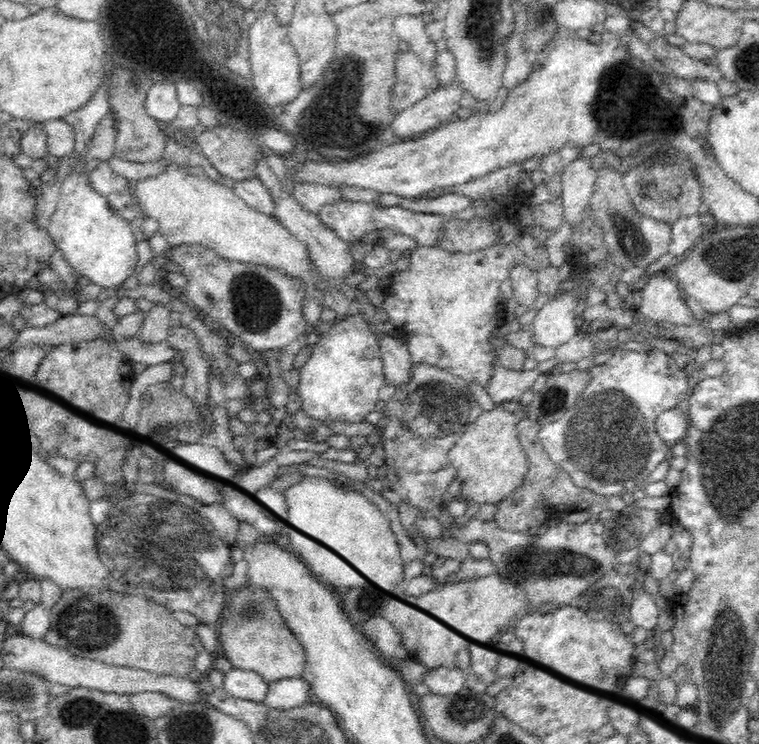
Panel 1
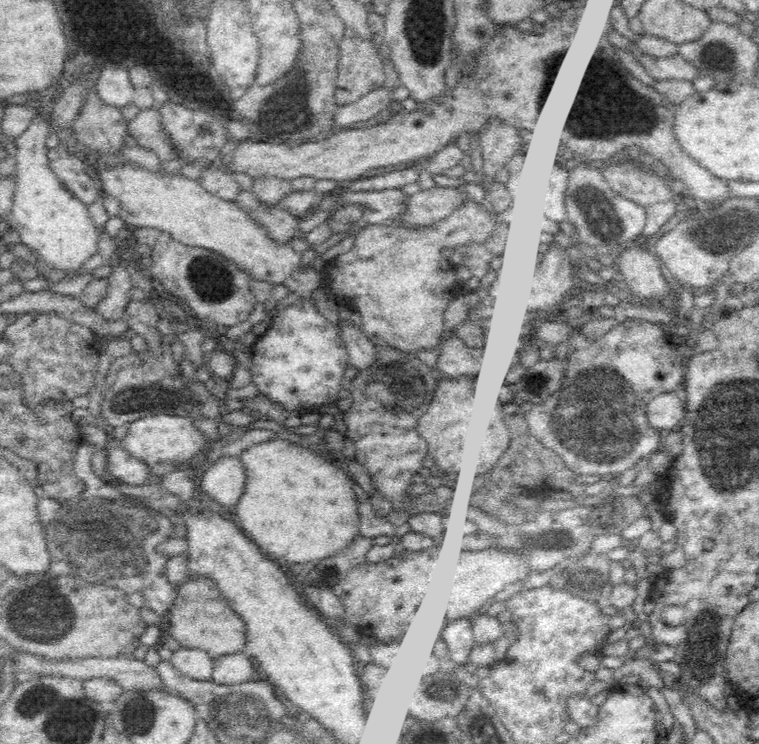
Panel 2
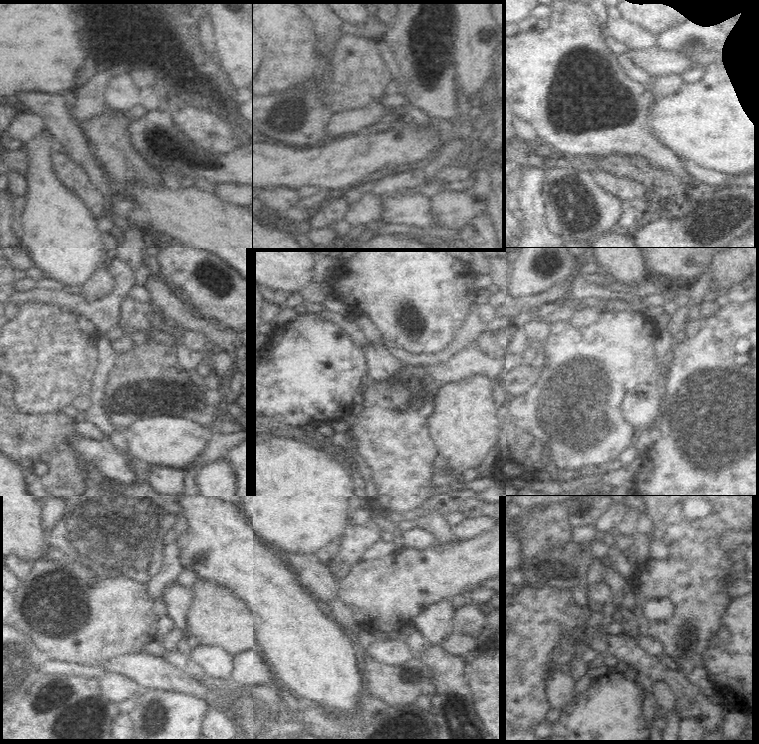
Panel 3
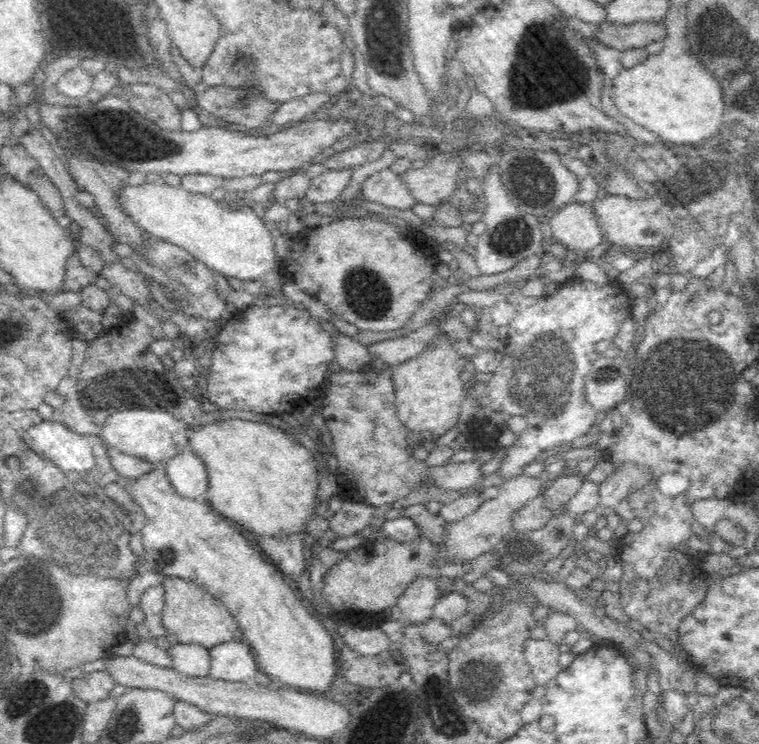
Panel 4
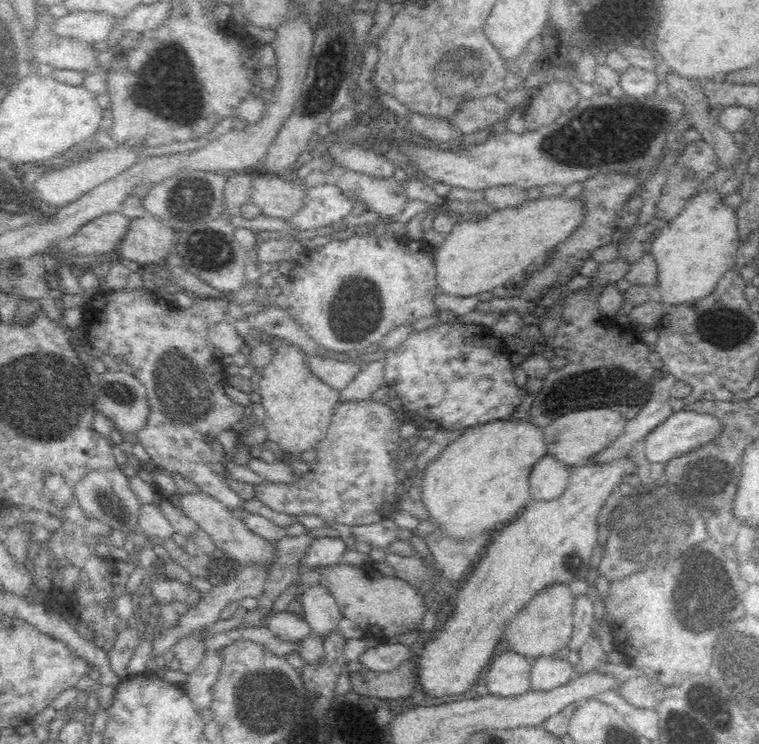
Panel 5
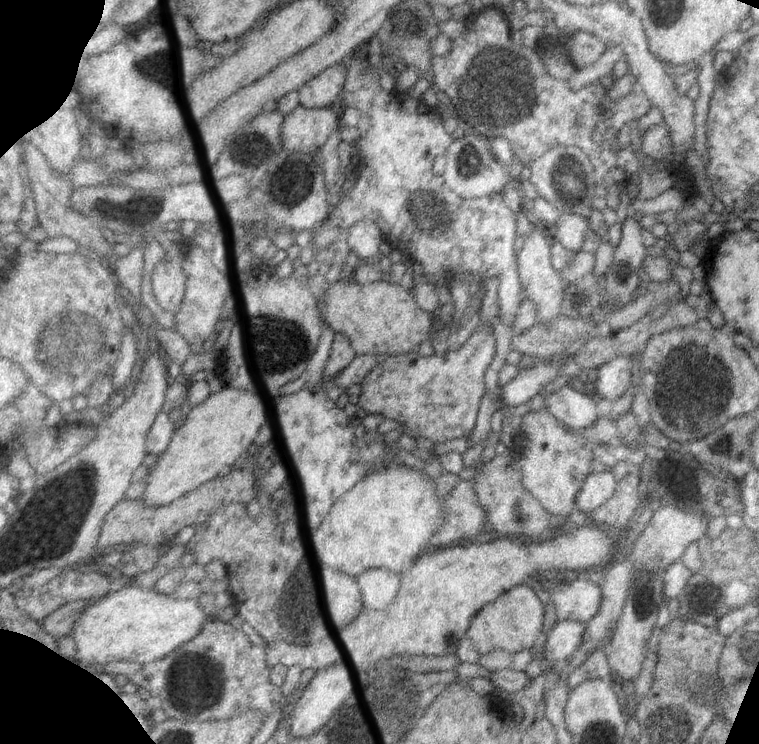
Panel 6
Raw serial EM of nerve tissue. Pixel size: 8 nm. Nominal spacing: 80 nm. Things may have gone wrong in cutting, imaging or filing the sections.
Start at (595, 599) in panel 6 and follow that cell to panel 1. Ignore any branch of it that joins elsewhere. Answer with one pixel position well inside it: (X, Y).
(286, 694)

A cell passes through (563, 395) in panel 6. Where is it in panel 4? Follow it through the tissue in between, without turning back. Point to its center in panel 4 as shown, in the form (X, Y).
(415, 604)

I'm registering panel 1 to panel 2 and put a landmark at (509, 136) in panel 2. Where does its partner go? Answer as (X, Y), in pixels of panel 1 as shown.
(564, 149)

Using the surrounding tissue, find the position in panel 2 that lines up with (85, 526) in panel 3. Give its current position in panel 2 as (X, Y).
(73, 529)

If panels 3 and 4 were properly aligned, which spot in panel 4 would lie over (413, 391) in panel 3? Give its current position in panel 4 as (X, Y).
(377, 373)

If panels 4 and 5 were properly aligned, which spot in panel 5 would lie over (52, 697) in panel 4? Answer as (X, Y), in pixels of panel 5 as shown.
(680, 705)

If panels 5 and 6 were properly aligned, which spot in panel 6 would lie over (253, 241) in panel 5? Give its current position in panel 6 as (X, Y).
(264, 224)

